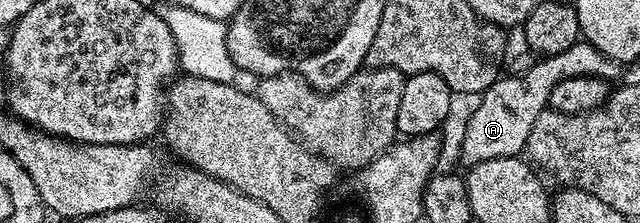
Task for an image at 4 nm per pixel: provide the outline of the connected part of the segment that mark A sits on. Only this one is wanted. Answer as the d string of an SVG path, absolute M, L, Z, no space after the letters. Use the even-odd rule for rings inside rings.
M581 39L566 51L558 51L558 55L541 56L530 71L502 75L485 93L479 94L477 101L480 102L468 117L464 138L460 141L461 163L464 167L471 167L478 163L486 163L486 159L521 156L530 139L530 127L534 127L534 119L538 119L538 115L542 115L548 108L550 91L554 91L554 87L558 87L562 79L600 77L612 83L615 82L620 69L621 62L610 59L610 55L602 55L598 47Z

